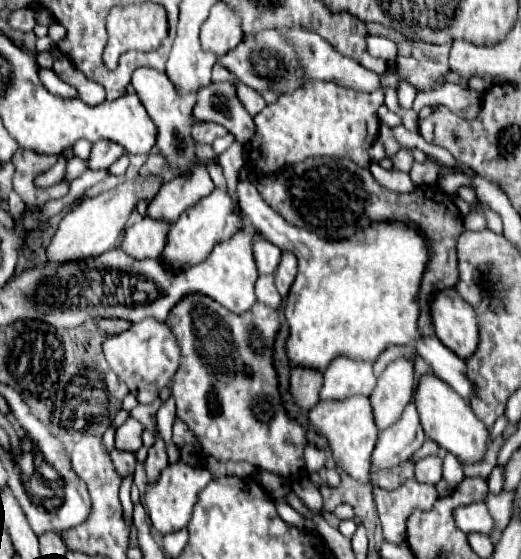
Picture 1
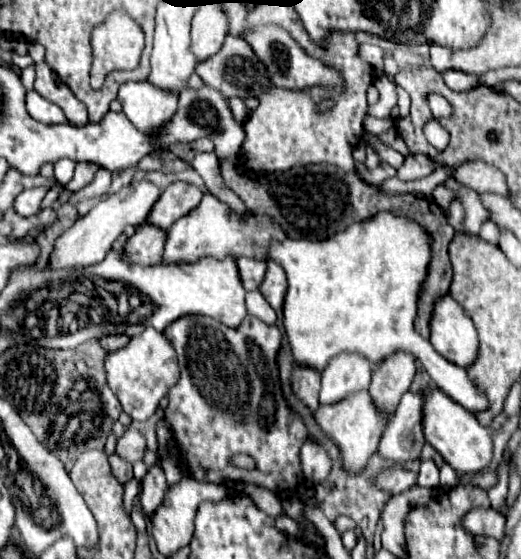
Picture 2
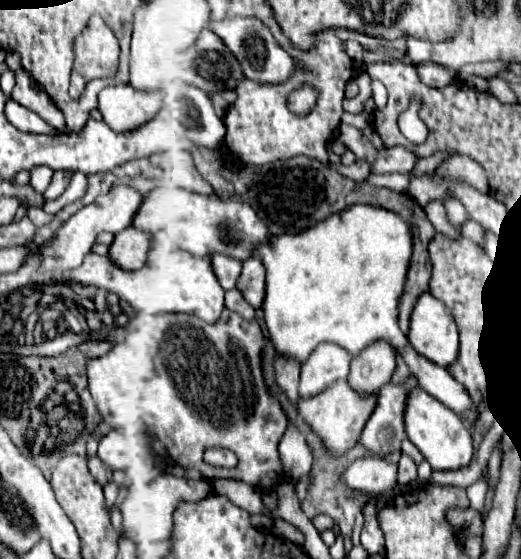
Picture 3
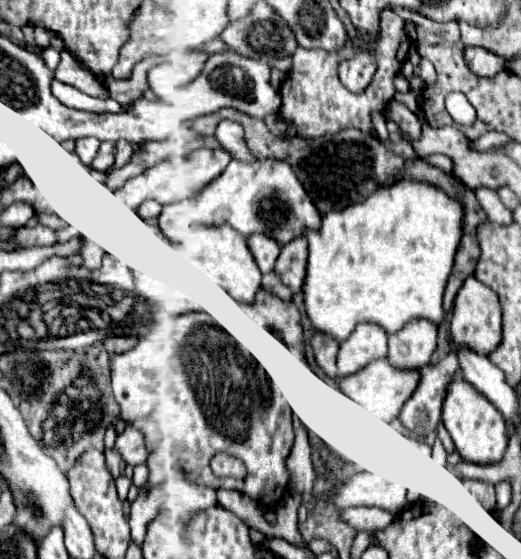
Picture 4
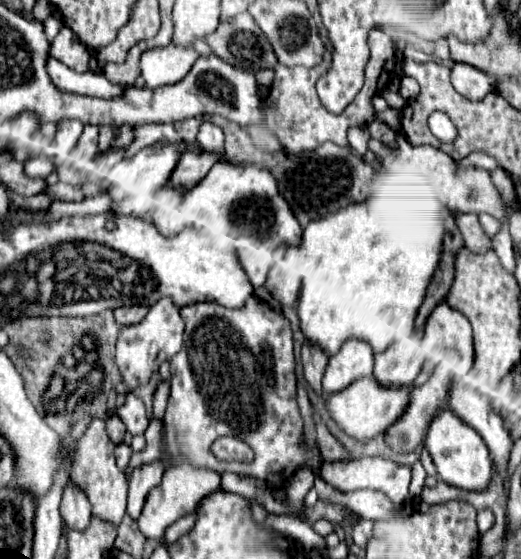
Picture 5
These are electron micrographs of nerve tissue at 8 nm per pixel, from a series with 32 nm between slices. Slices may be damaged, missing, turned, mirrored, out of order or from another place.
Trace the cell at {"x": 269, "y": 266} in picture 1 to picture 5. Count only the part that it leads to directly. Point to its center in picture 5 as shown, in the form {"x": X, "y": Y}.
{"x": 258, "y": 265}

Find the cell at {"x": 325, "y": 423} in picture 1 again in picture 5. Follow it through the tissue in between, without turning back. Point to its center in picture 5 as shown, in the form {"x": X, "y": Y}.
{"x": 367, "y": 409}

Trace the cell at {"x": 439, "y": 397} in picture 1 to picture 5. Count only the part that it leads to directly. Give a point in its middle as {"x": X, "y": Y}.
{"x": 460, "y": 456}

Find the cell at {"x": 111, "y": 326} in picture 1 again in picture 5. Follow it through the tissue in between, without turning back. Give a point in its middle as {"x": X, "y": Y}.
{"x": 127, "y": 315}

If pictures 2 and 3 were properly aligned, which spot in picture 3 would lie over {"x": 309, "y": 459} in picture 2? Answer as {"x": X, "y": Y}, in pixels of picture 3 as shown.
{"x": 288, "y": 453}

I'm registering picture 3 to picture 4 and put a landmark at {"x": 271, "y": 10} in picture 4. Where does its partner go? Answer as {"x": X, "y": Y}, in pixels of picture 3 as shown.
{"x": 213, "y": 40}

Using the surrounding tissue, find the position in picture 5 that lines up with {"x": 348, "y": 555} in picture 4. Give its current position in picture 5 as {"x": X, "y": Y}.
{"x": 354, "y": 537}

